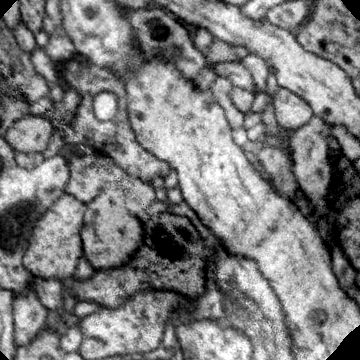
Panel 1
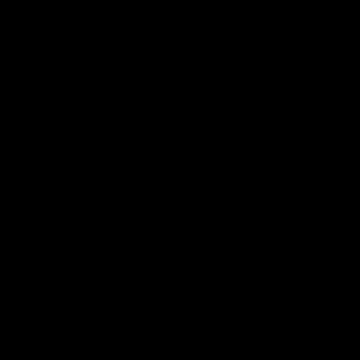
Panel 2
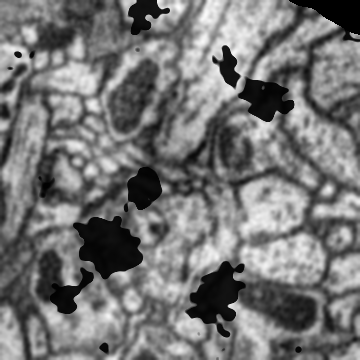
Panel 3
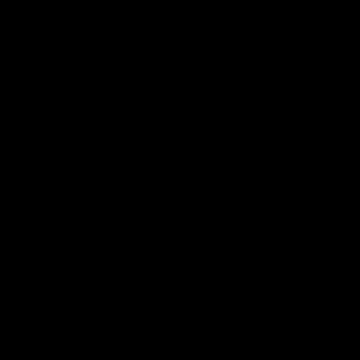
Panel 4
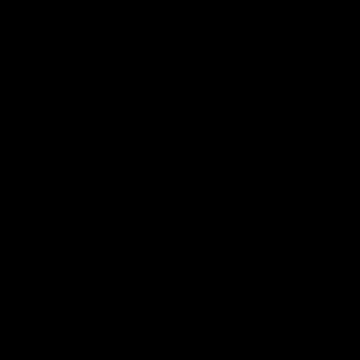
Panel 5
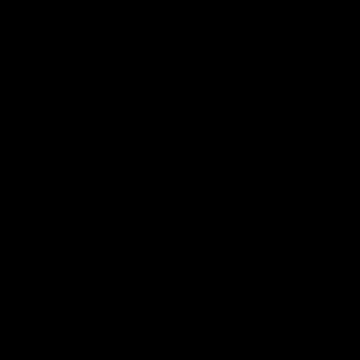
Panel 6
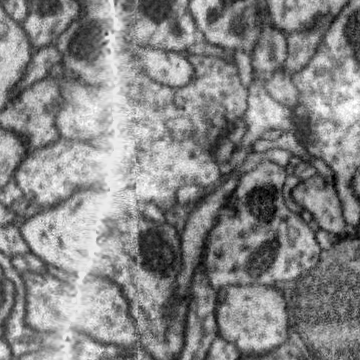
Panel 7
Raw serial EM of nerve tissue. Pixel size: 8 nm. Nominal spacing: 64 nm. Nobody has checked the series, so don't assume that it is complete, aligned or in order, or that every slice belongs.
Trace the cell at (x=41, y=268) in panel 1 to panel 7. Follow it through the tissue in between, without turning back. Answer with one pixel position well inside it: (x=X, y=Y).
(x=49, y=176)

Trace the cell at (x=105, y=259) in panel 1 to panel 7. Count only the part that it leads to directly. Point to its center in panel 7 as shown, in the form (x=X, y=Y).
(x=74, y=237)

